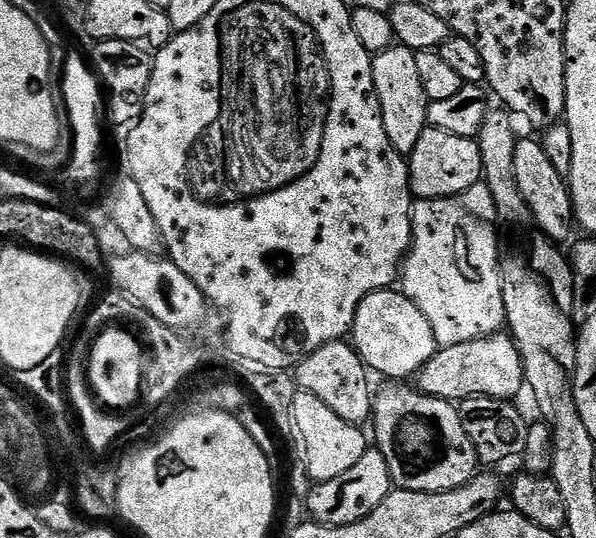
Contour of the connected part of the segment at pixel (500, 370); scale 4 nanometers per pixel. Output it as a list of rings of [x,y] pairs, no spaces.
[[[508,334],[484,336],[481,340],[462,342],[458,346],[440,348],[418,373],[419,391],[439,400],[459,402],[473,396],[485,396],[491,400],[511,401],[525,387],[524,367],[516,342]]]

